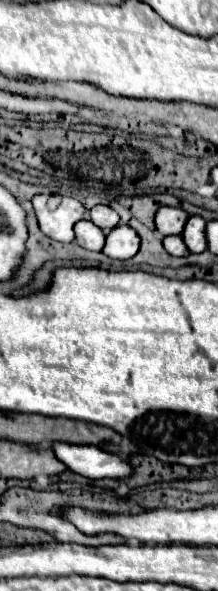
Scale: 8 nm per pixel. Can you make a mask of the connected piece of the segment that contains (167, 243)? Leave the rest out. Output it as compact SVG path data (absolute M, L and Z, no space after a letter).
M166 236L164 238L164 248L172 256L188 256L190 254L184 240L182 240L182 236Z

